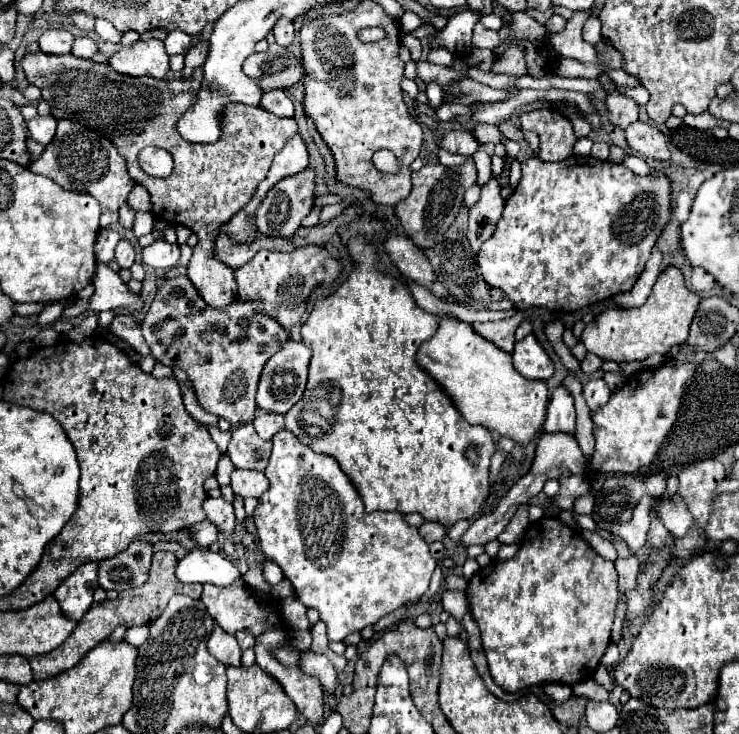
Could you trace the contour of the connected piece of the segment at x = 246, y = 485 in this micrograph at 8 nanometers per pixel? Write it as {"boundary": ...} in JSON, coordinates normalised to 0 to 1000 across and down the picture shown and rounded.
{"boundary":[[[318,639],[313,647],[313,663],[326,677],[353,677],[361,669],[364,655],[353,642]]]}

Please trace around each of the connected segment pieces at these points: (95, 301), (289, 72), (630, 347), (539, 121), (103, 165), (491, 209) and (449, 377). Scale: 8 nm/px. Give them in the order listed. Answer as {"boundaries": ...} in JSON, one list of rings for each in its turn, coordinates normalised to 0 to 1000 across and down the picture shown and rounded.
{"boundaries":[[[[131,358],[131,369],[126,377],[129,396],[120,407],[120,424],[145,424],[145,421],[177,421],[188,424],[194,418],[194,407],[188,402],[180,402],[172,388],[161,380],[158,369],[153,369],[142,358]]],[[[375,59],[364,61],[356,72],[342,72],[329,86],[332,102],[350,110],[356,124],[364,121],[388,121],[399,113],[405,113],[413,102],[410,86],[399,78],[394,67],[378,64]]],[[[903,364],[894,369],[876,413],[865,421],[821,421],[805,437],[800,437],[789,456],[786,467],[797,481],[811,484],[824,492],[870,492],[873,486],[892,481],[903,484],[913,470],[930,465],[932,443],[943,426],[949,407],[943,399],[932,396],[924,380],[924,372],[916,364]]],[[[751,149],[713,151],[702,157],[705,178],[721,178],[729,184],[729,217],[735,219],[762,219],[775,211],[778,184],[773,165],[765,157],[756,157]]],[[[91,162],[80,165],[74,189],[61,200],[53,217],[39,222],[39,230],[45,236],[72,244],[85,257],[110,260],[129,268],[137,279],[137,312],[145,312],[150,304],[158,304],[158,285],[169,277],[177,255],[183,252],[172,238],[169,217],[156,206],[147,189],[123,181],[118,184],[104,168]]],[[[670,238],[651,255],[651,268],[648,274],[635,285],[635,334],[645,345],[651,331],[670,315],[673,301],[678,298],[681,290],[681,268],[678,268],[678,252]]],[[[610,432],[594,435],[591,454],[583,459],[583,465],[567,473],[564,484],[567,484],[567,497],[578,503],[589,519],[594,519],[594,525],[605,533],[605,538],[610,538],[616,554],[635,576],[654,579],[662,587],[675,590],[678,595],[691,595],[700,606],[716,606],[724,598],[724,593],[735,584],[740,546],[743,546],[740,522],[710,516],[708,511],[702,511],[691,495],[691,484],[678,478],[651,456],[645,456],[635,440]]]]}

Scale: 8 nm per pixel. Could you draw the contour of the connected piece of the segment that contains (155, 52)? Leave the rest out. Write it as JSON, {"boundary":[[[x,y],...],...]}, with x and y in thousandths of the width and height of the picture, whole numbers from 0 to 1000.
{"boundary":[[[215,53],[183,56],[175,64],[166,64],[147,80],[150,91],[166,102],[188,105],[202,102],[221,108],[229,97],[229,75],[223,72],[223,61]]]}

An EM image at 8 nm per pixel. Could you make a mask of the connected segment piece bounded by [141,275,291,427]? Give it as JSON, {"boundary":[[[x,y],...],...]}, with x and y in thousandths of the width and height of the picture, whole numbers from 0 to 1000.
{"boundary":[[[250,375],[226,380],[212,394],[191,448],[204,484],[221,497],[245,500],[261,519],[272,554],[307,571],[315,582],[342,574],[348,560],[345,527],[356,495],[394,462],[372,435],[356,426],[356,413],[318,407],[304,421],[291,421],[267,402]]]}

